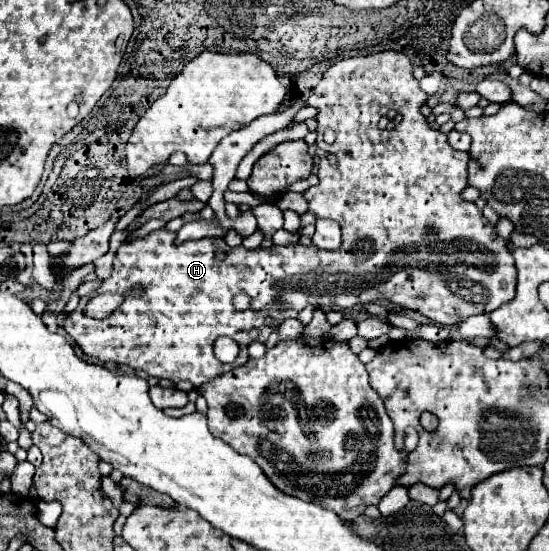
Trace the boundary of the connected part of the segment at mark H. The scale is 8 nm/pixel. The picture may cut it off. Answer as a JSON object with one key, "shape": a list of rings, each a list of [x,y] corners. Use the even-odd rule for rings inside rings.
{"shape":[[[381,51],[331,65],[313,95],[307,99],[307,105],[319,109],[317,147],[333,153],[339,165],[331,167],[327,159],[321,159],[317,173],[319,183],[309,187],[303,197],[309,203],[307,211],[315,213],[315,217],[333,219],[341,225],[341,249],[315,253],[293,253],[293,247],[277,245],[269,249],[245,249],[243,245],[229,249],[223,239],[215,237],[177,243],[175,233],[159,229],[119,247],[113,261],[113,275],[105,279],[97,291],[81,297],[79,307],[65,317],[63,329],[85,355],[95,357],[101,363],[115,361],[135,371],[145,371],[157,379],[171,379],[175,383],[191,381],[193,387],[199,387],[213,377],[247,363],[247,345],[251,339],[245,331],[259,327],[259,341],[267,343],[273,333],[267,319],[271,317],[275,323],[283,323],[289,317],[297,317],[305,305],[347,309],[387,299],[401,307],[415,309],[435,323],[453,325],[471,315],[491,313],[501,303],[511,301],[517,283],[513,255],[475,203],[461,199],[461,191],[467,187],[469,155],[455,151],[447,141],[447,133],[429,127],[427,117],[421,113],[427,98],[427,93],[421,91],[419,81],[413,77],[409,57],[401,51]],[[395,115],[399,115],[399,123],[391,123]],[[219,249],[225,251],[225,259],[217,259]],[[133,285],[143,285],[145,293],[141,297],[123,299],[123,303],[105,319],[85,315],[83,307],[97,297],[97,293],[127,293]],[[237,293],[247,293],[251,297],[249,309],[235,309],[233,299]],[[351,293],[355,293],[357,299],[351,299]],[[275,297],[281,297],[285,307],[275,307]],[[221,335],[229,335],[239,343],[241,351],[235,363],[223,365],[213,357],[213,343]]]}

